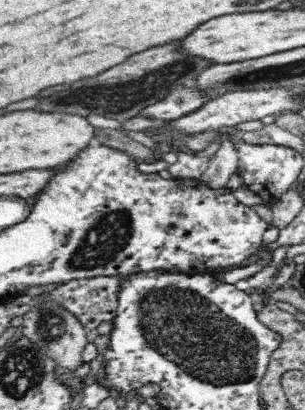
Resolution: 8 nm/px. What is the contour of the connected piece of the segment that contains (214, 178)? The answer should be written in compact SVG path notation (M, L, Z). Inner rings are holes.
M227 138L220 143L220 148L216 150L210 159L210 166L198 177L210 188L224 189L224 185L232 174L238 171L238 150L234 146L234 141Z

